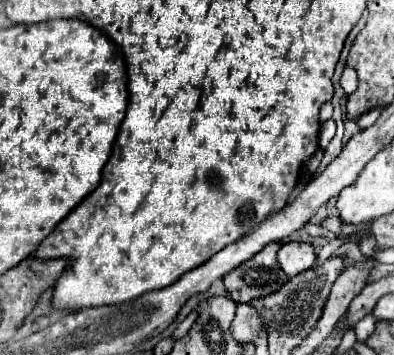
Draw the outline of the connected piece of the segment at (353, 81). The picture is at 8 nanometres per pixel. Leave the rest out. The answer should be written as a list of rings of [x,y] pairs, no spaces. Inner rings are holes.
[[[346,67],[346,69],[342,71],[342,75],[340,75],[340,87],[342,87],[342,91],[344,91],[346,97],[352,95],[352,93],[356,91],[356,87],[358,87],[358,79],[356,79],[356,71],[354,71],[354,69]]]

